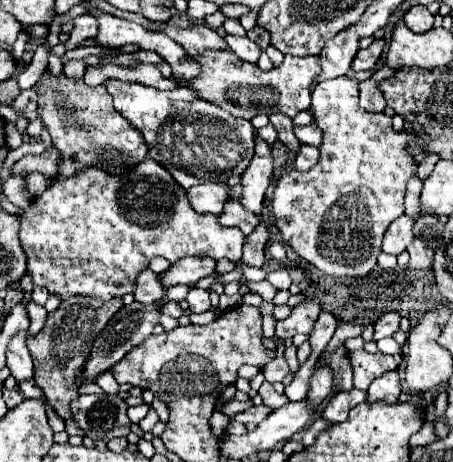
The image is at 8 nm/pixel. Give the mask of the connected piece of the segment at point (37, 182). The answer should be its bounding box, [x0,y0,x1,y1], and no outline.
[27,173,47,199]

